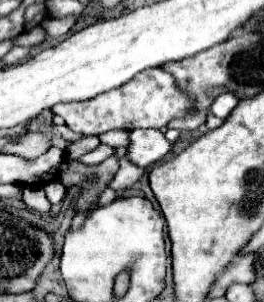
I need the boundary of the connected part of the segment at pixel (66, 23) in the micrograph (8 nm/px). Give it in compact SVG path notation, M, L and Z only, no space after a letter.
M66 16L66 18L54 18L46 22L46 32L48 38L60 38L64 34L68 34L68 30L74 26L74 22L78 20L78 16Z

